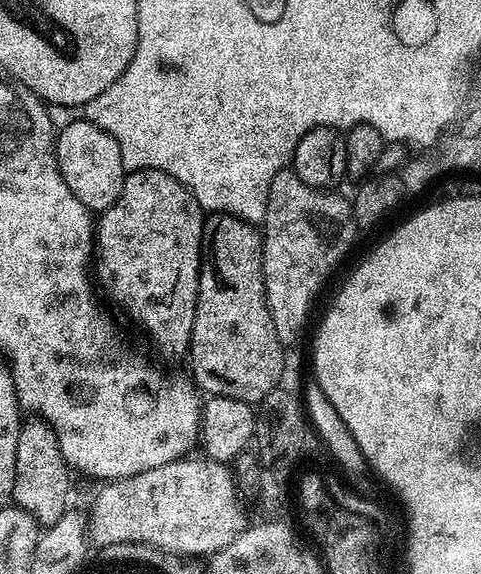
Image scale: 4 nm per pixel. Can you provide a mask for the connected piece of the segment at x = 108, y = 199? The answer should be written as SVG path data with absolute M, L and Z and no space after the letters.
M87 118L73 119L65 128L55 135L57 168L61 171L63 181L67 181L67 189L79 197L79 201L91 213L106 211L119 197L123 189L123 181L127 174L123 165L123 153L119 153L119 141L111 137L99 125Z

